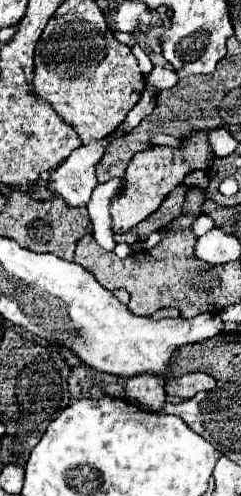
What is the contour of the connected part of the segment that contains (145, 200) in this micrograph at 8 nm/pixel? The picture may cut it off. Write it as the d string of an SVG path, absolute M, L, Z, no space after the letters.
M193 131L187 137L181 139L179 147L149 147L143 153L137 153L123 177L123 187L121 191L111 199L111 229L113 233L127 233L129 229L135 227L135 223L143 221L145 217L149 217L153 211L157 211L157 207L163 203L163 199L177 187L183 183L183 179L197 171L203 169L207 171L213 165L213 151L207 143L207 135L209 131Z

